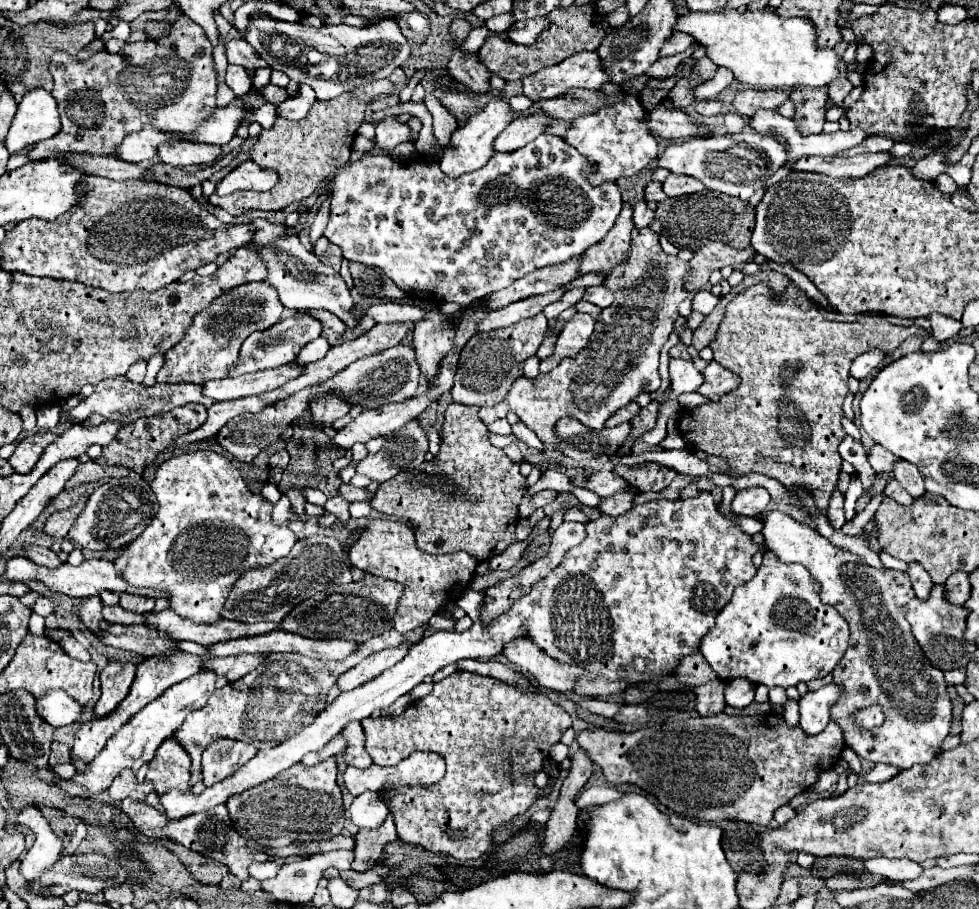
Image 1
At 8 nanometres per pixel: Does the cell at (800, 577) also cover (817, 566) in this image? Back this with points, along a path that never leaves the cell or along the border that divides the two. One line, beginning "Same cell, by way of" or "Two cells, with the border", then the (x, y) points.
Two cells, with the border (780, 559), (788, 564), (798, 563), (805, 566), (808, 572), (812, 574), (813, 579), (816, 579), (816, 582), (820, 585), (820, 598)

